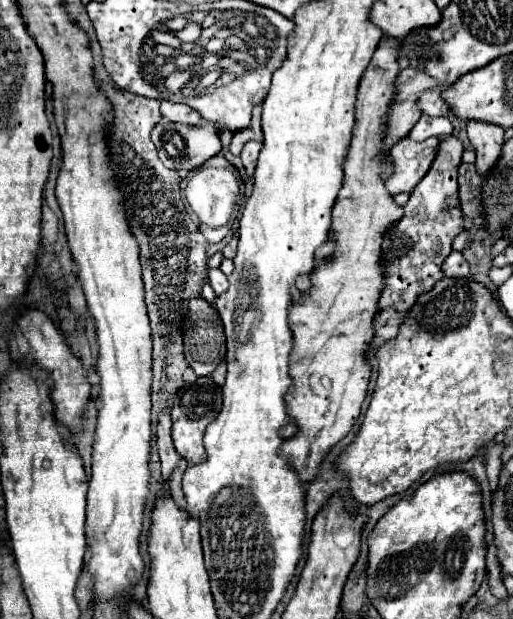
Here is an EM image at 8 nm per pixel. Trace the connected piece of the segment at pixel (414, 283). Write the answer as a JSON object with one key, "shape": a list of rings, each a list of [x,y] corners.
{"shape":[[[444,138],[438,146],[436,158],[428,174],[410,192],[410,200],[404,206],[404,216],[394,222],[382,240],[380,266],[384,272],[384,288],[380,292],[378,308],[394,308],[396,312],[408,312],[420,294],[430,290],[434,282],[442,280],[442,262],[452,252],[452,240],[462,232],[462,212],[458,206],[458,166],[462,162],[464,144],[460,138]]]}

